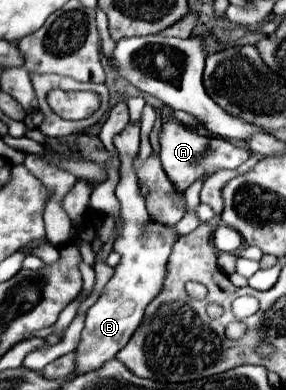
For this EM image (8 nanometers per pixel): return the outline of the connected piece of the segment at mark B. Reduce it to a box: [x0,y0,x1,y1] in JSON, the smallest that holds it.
[77,125,177,373]

